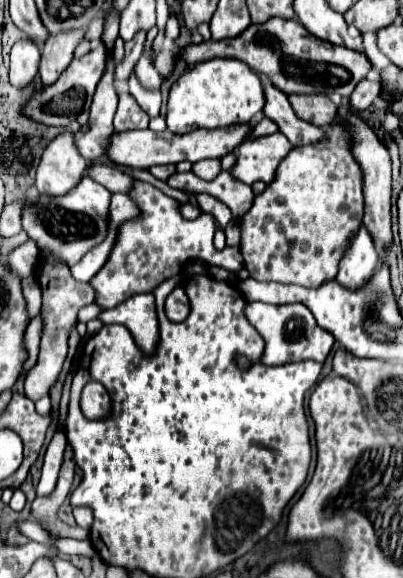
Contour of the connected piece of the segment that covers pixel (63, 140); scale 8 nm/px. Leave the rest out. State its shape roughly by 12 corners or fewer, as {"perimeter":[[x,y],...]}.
{"perimeter":[[73,132],[43,150],[35,188],[63,196],[85,176]]}

